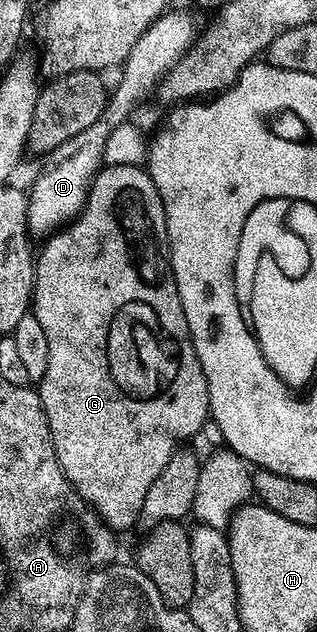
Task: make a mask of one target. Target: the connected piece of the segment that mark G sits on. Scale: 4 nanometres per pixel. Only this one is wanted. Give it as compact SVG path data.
M109 165L100 170L96 174L95 180L92 181L92 190L88 193L88 201L81 209L79 217L71 222L70 227L63 231L57 232L41 251L40 255L34 261L34 284L32 287L32 303L31 312L36 313L36 321L40 324L40 329L44 332L44 345L48 348L48 358L44 361L44 378L38 384L38 392L40 394L40 405L46 411L46 419L50 423L50 435L54 443L54 451L58 455L58 463L62 467L64 477L73 487L76 488L76 494L84 500L85 505L96 513L96 516L113 531L121 531L120 529L128 529L135 521L141 520L140 512L142 511L142 502L146 500L146 491L150 491L150 487L154 484L154 479L158 479L158 475L162 475L162 467L166 467L166 463L170 463L170 455L176 451L178 443L184 443L188 437L188 433L196 433L207 422L210 417L208 408L208 380L202 371L202 363L196 354L196 348L192 342L192 336L188 330L186 323L186 315L182 311L182 299L178 295L178 287L176 280L172 274L172 263L168 255L168 232L166 231L166 211L162 199L158 195L158 191L154 187L152 177L139 165Z

